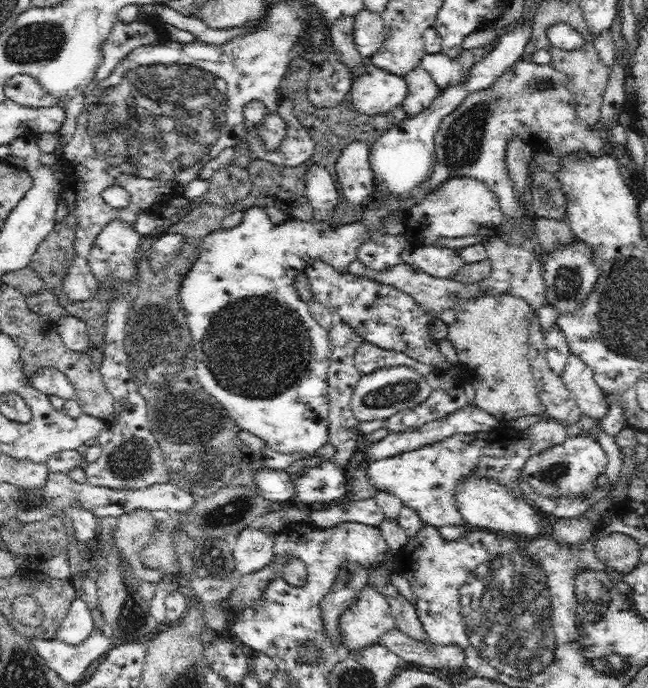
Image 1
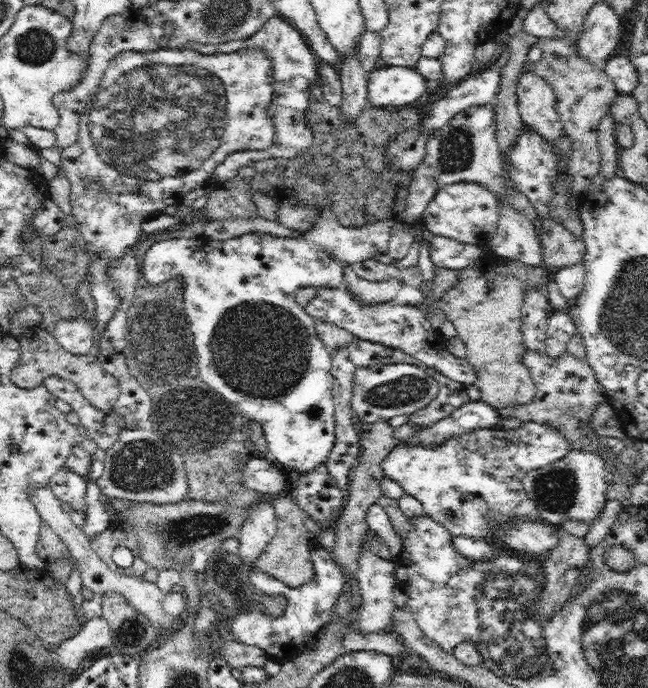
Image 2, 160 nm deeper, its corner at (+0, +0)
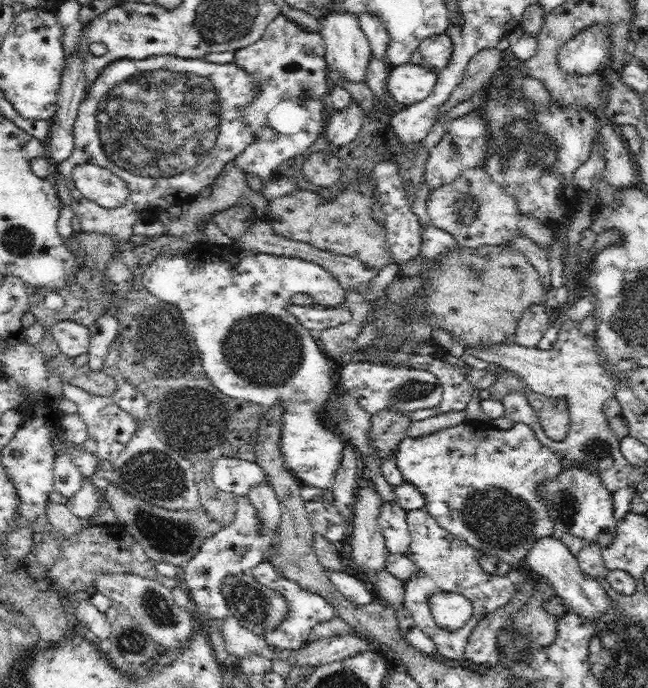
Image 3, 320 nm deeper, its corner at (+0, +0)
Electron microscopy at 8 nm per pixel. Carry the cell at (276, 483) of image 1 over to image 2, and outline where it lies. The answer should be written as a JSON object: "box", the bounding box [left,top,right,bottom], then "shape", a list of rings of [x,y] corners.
{"box":[242,456,285,498],"shape":[[[262,456],[252,458],[244,472],[242,472],[242,485],[248,487],[261,496],[271,498],[284,493],[285,473],[272,462]]]}

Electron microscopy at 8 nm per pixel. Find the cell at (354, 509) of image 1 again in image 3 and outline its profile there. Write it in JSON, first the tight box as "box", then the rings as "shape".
{"box":[378,504,410,554],"shape":[[[383,504],[378,516],[378,524],[382,529],[387,549],[391,554],[404,554],[408,552],[410,546],[410,529],[406,522],[406,514],[400,504]]]}

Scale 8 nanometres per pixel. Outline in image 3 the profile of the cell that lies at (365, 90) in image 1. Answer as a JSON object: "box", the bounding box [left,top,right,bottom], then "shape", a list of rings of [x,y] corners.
{"box":[387,62,438,105],"shape":[[[410,62],[391,66],[387,84],[396,102],[413,105],[428,97],[434,91],[437,81],[438,72],[435,68]]]}

